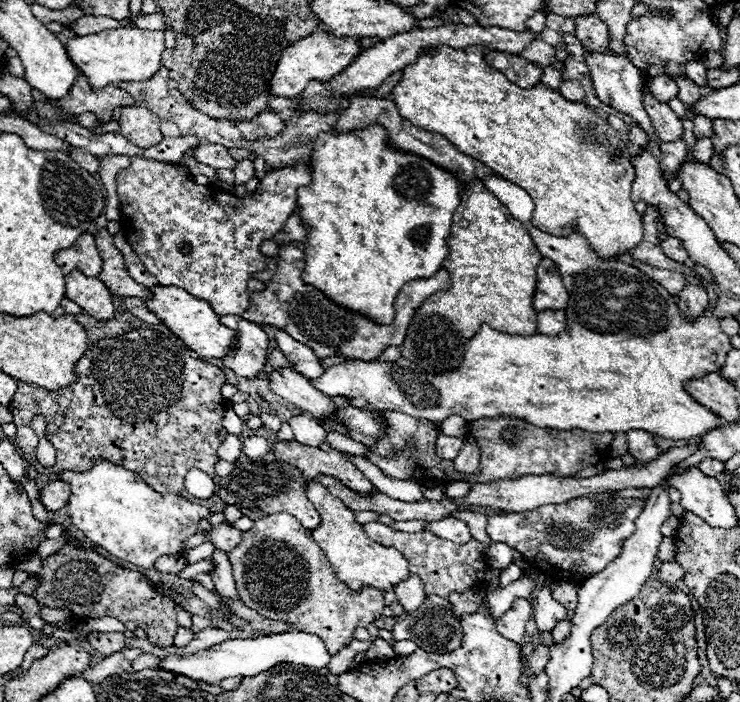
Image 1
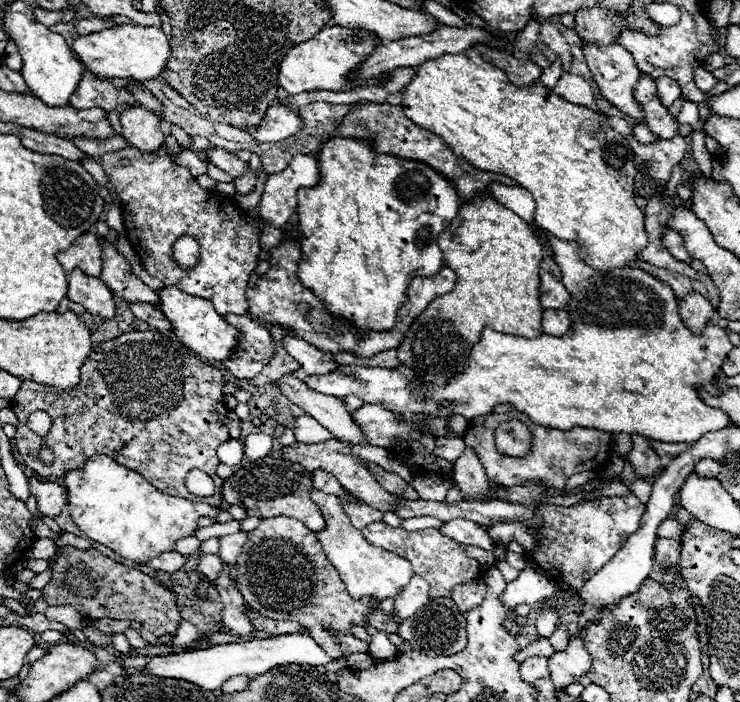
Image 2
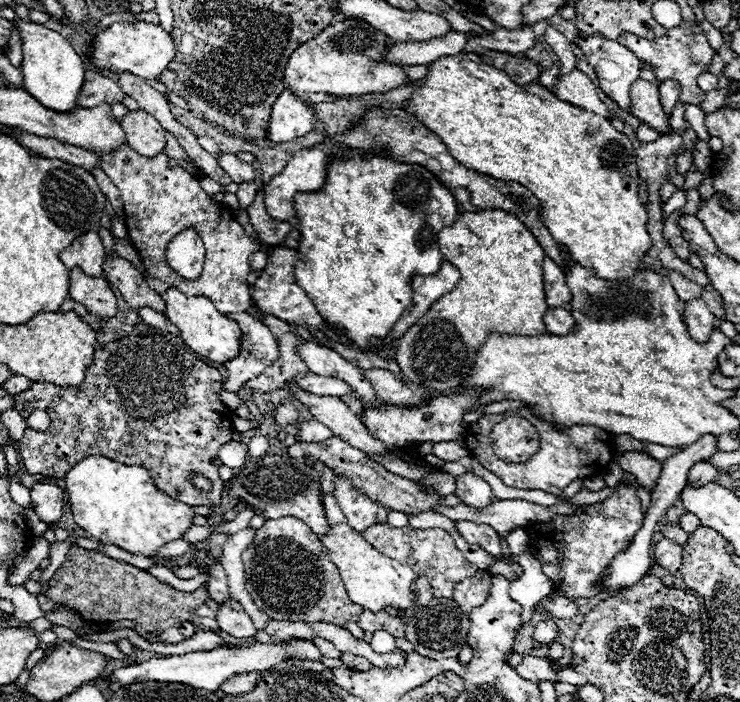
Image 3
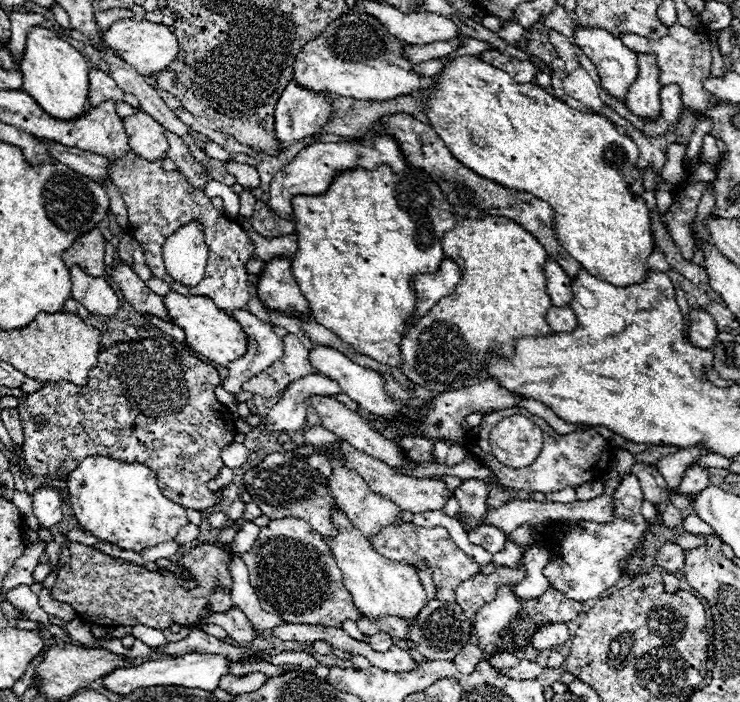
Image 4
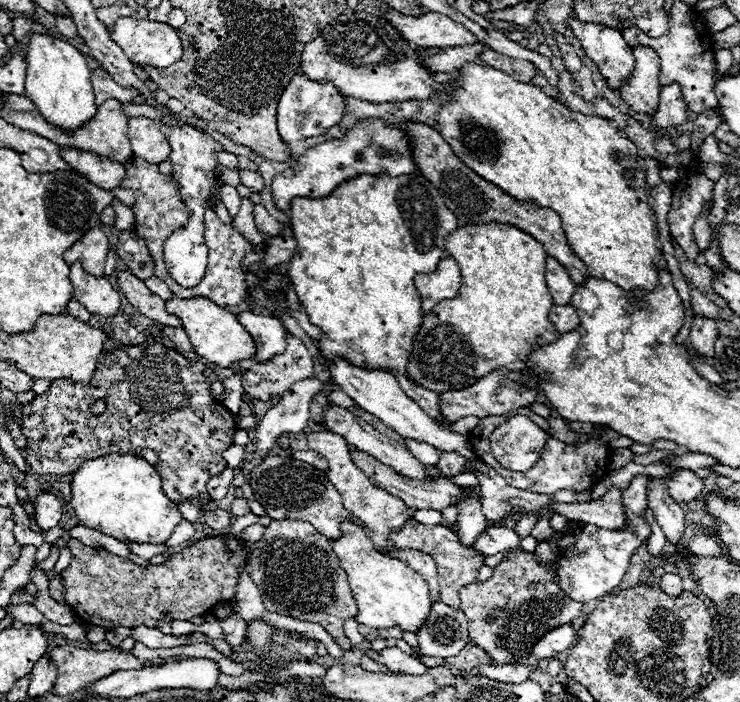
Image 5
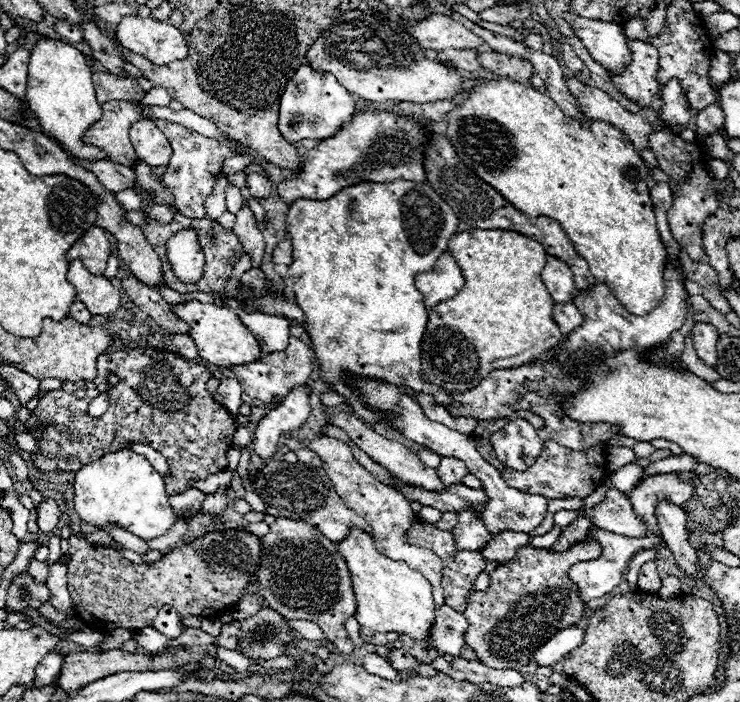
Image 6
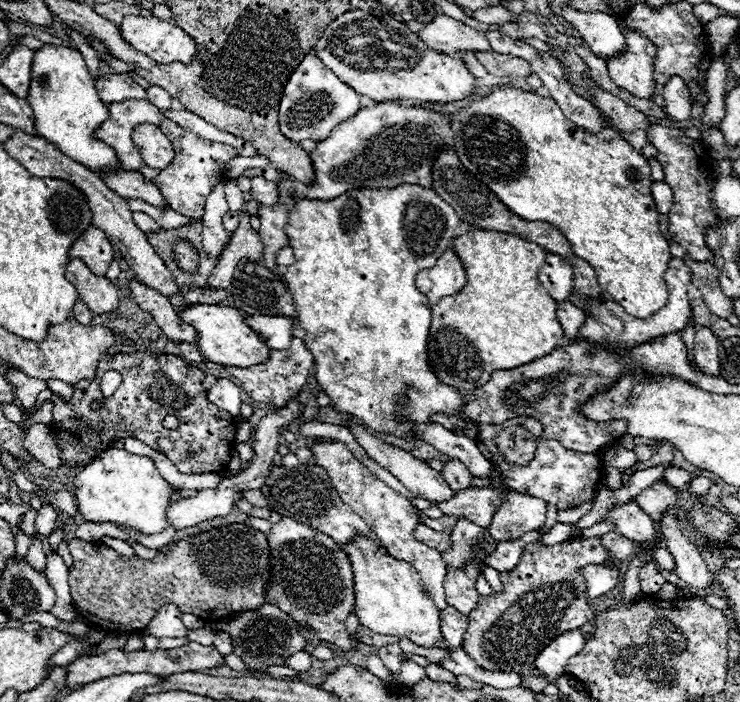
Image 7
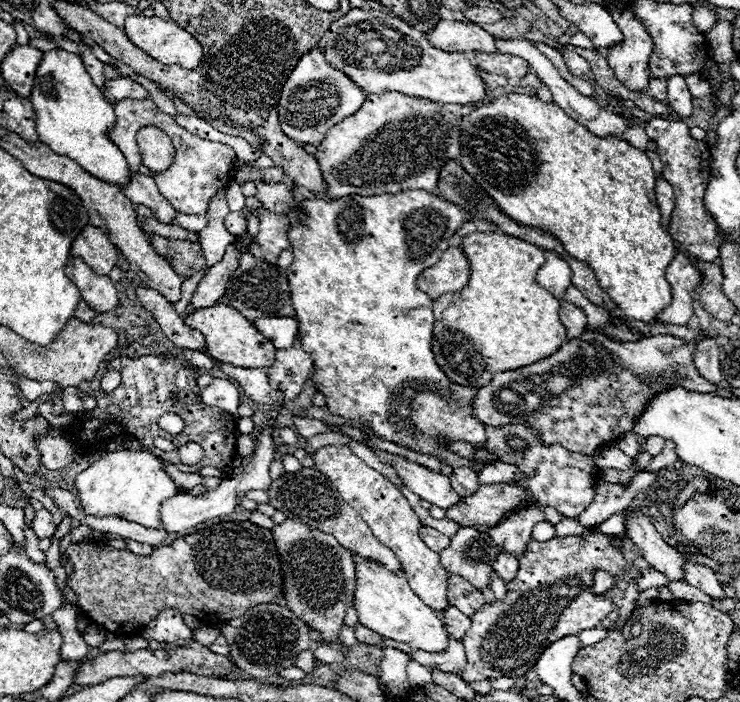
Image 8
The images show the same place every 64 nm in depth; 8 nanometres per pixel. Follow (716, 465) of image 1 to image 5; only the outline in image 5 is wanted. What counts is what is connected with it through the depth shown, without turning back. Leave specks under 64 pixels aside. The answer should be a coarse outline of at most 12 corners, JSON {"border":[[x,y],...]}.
{"border":[[688,470],[666,476],[668,494],[676,502],[694,500],[702,478]]}

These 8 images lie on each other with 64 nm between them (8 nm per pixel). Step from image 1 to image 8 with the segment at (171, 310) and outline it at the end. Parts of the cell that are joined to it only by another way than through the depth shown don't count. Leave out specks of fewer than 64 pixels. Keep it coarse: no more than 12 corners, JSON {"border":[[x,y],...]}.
{"border":[[230,306],[200,308],[184,322],[206,354],[246,368],[272,366],[276,348]]}

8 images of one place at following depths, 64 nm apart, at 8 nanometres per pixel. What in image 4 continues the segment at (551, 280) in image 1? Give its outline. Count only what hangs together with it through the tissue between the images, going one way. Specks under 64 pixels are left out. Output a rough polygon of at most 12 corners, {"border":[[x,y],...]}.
{"border":[[552,258],[546,260],[546,290],[552,306],[568,306],[572,280]]}

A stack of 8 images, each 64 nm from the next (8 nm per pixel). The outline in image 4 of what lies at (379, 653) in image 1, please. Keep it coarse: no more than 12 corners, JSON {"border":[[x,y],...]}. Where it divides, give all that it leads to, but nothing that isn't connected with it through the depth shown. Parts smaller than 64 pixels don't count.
{"border":[[376,634],[368,640],[374,650],[392,648],[388,634]]}

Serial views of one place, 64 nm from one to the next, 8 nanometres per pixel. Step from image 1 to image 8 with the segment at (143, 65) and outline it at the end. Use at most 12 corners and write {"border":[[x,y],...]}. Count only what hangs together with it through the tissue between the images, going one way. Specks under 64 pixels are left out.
{"border":[[128,16],[132,44],[162,64],[188,70],[202,46],[174,20]]}

